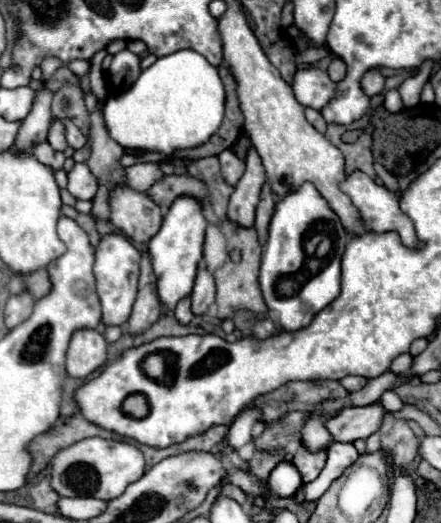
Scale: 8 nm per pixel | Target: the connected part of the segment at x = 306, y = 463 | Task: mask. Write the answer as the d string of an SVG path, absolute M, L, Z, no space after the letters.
M299 445L297 453L293 457L293 465L299 469L303 481L317 479L319 473L321 473L321 469L325 467L325 461L327 461L327 449L311 453L305 445Z

